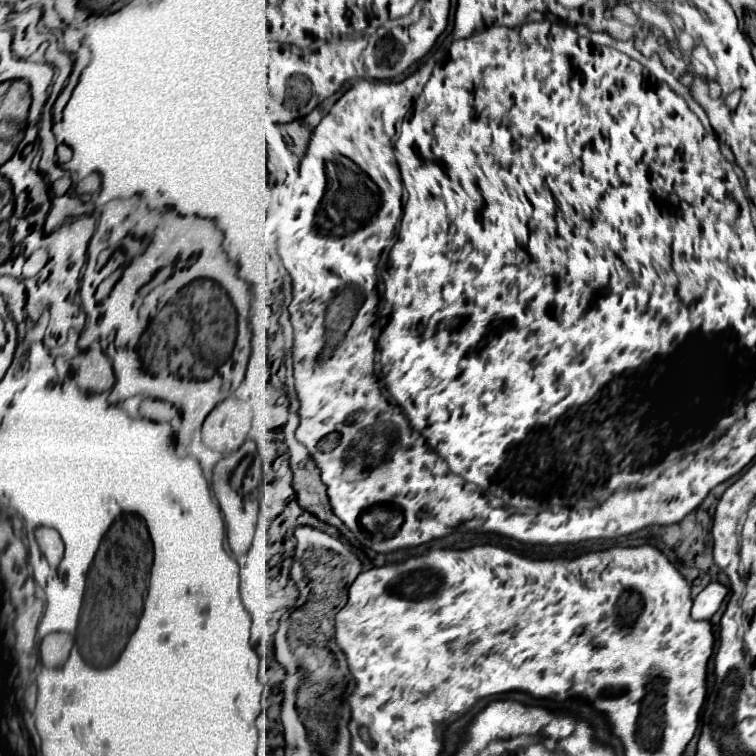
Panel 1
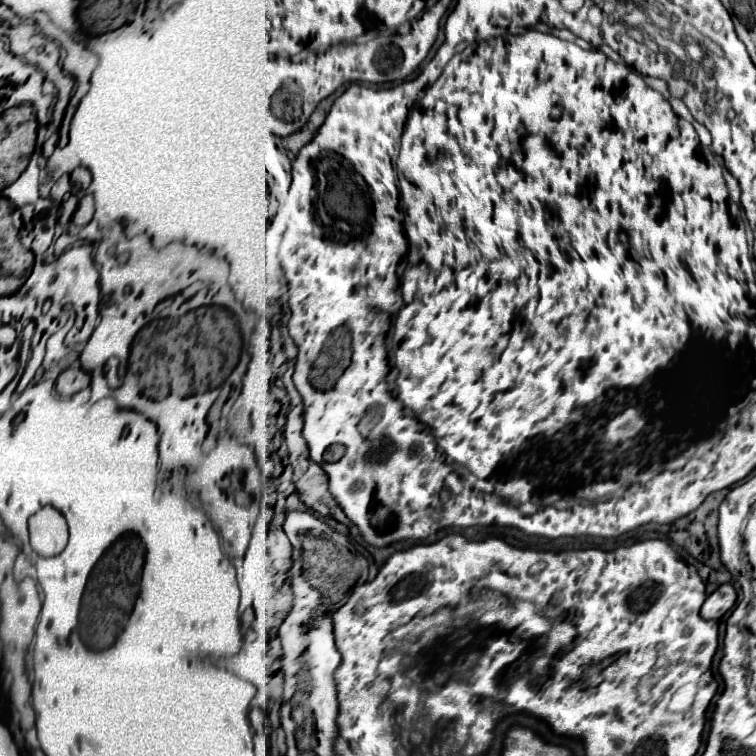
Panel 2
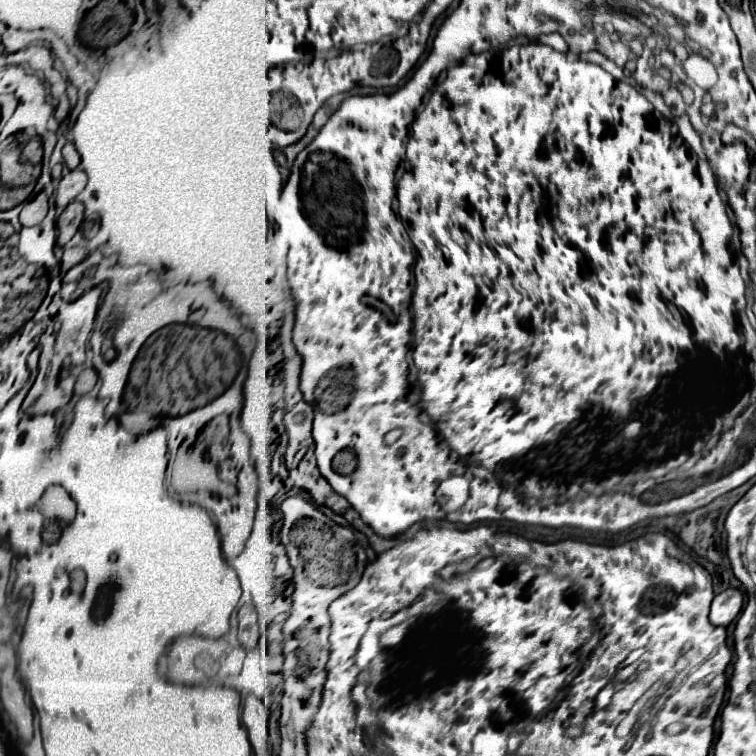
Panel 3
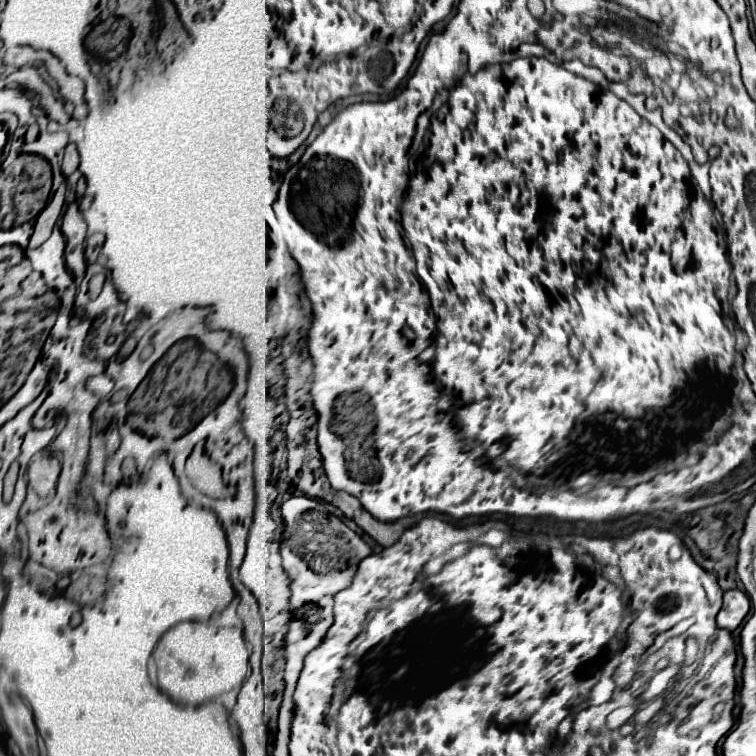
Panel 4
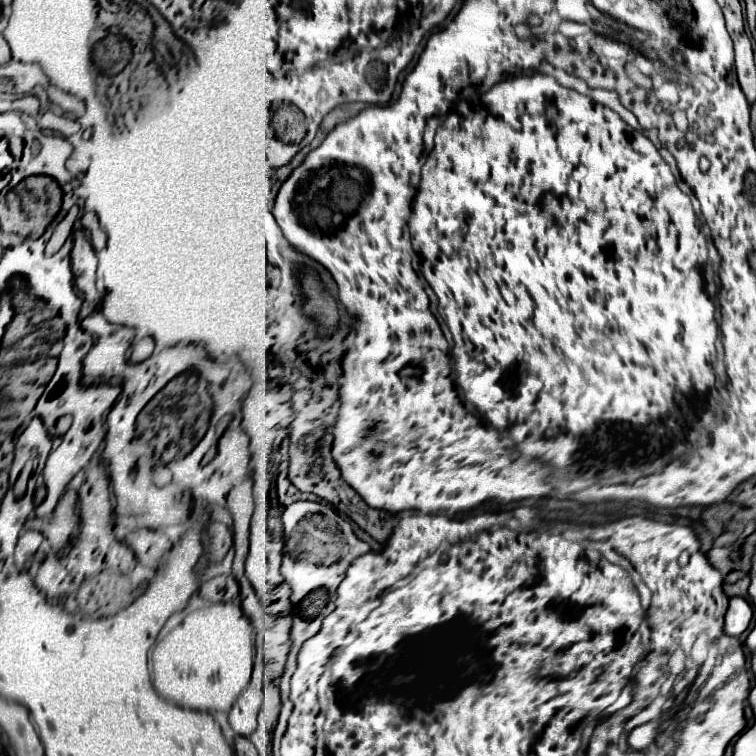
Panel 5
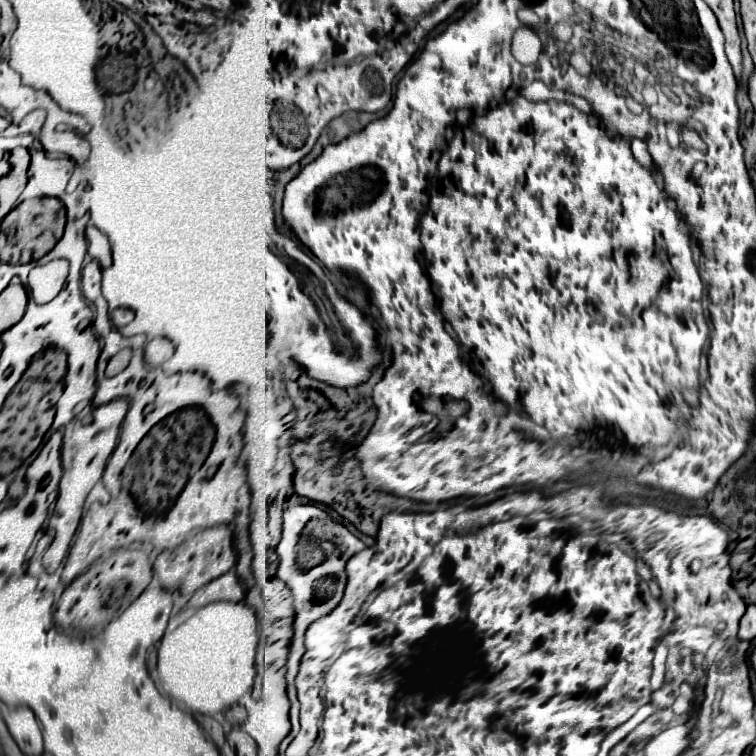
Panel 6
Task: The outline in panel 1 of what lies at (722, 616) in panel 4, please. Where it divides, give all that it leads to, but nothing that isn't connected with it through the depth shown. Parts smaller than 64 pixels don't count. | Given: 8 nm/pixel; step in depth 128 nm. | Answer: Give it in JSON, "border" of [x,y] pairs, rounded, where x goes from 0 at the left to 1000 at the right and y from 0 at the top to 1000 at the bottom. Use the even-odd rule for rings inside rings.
{"border":[[[942,770],[937,772],[921,791],[918,791],[918,802],[915,802],[915,817],[918,820],[939,820],[950,804],[955,802],[958,791],[963,786],[963,778],[952,770]]]}

